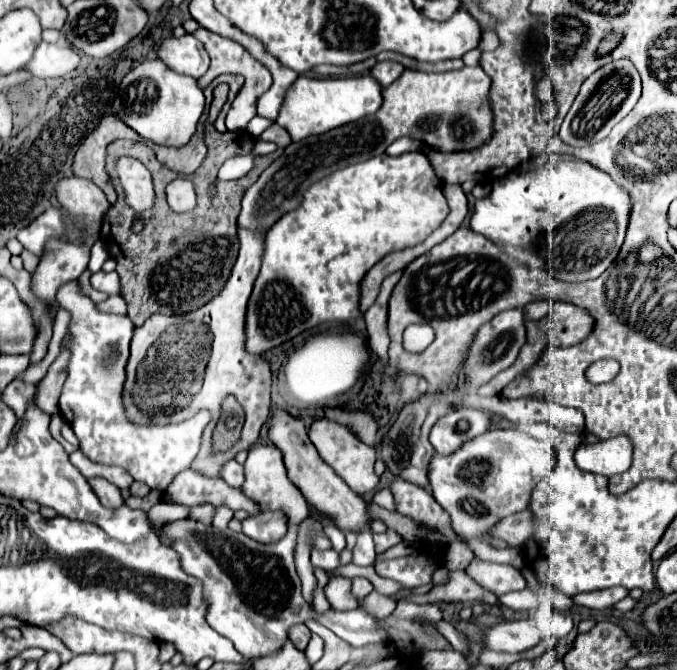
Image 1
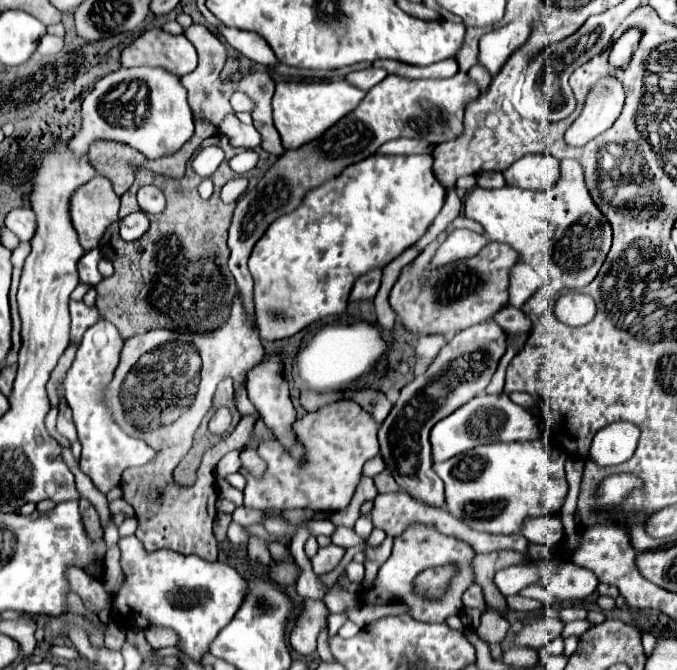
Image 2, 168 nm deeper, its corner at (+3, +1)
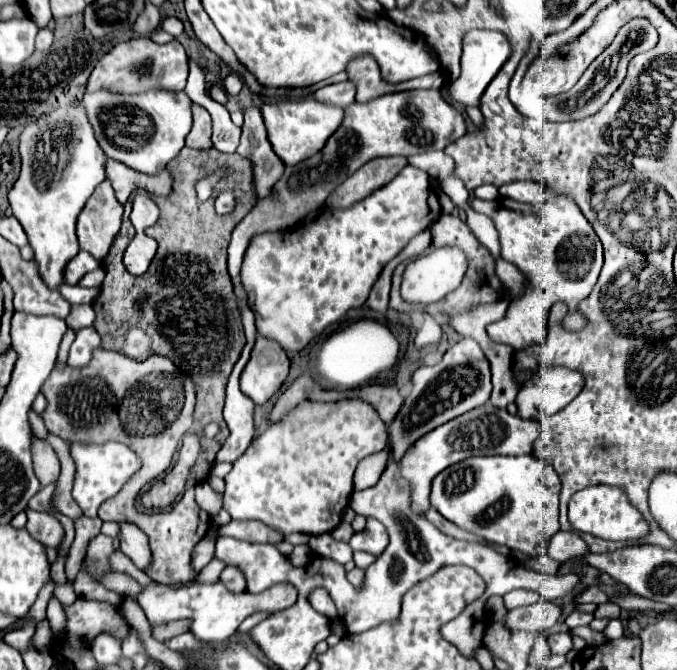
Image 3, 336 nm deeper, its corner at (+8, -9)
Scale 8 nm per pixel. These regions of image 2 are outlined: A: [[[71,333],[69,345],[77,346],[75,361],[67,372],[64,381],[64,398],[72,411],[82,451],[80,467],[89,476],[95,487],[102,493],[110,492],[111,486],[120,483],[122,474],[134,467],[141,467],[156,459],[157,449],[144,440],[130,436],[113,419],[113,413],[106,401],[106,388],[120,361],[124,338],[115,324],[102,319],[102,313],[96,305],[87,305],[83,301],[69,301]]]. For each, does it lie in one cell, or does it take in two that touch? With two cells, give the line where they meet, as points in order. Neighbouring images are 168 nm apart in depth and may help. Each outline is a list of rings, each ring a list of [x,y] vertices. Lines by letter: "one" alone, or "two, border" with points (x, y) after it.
A: two, border (101, 319), (83, 333), (78, 345)

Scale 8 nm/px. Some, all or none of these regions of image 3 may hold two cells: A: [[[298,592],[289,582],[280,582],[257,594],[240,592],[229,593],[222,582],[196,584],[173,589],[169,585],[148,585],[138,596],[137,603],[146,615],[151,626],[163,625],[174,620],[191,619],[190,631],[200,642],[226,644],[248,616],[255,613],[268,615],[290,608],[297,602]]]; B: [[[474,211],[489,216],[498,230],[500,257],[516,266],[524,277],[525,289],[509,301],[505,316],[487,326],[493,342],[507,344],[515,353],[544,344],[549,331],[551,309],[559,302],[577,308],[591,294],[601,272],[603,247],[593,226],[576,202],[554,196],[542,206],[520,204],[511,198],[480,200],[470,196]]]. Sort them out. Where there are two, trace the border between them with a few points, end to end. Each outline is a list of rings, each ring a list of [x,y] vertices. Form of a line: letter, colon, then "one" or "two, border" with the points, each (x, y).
A: one
B: one

